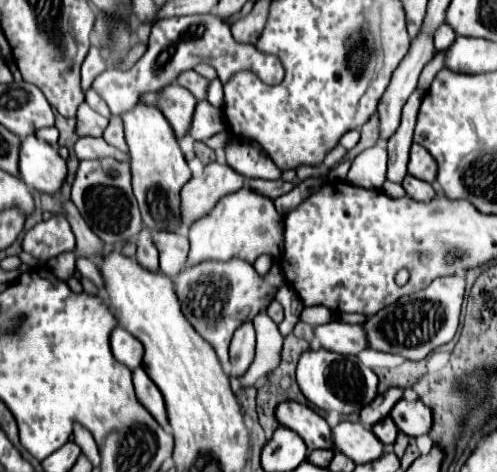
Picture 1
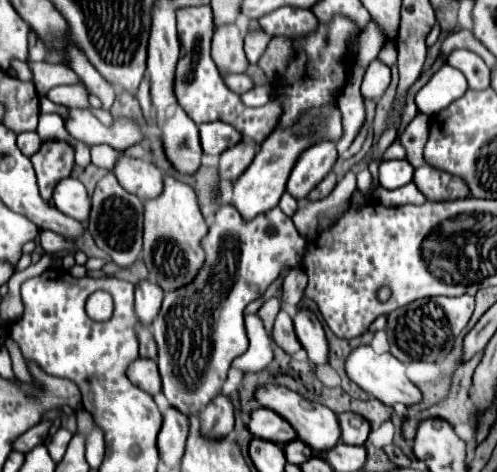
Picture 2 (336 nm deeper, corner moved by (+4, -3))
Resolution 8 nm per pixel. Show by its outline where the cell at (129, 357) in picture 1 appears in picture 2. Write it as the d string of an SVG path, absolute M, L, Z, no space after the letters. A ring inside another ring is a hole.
M138 358L136 362L132 362L130 368L128 368L128 380L134 386L138 386L144 392L148 392L150 396L156 396L158 392L162 392L160 374L158 374L158 368L156 368L154 360Z

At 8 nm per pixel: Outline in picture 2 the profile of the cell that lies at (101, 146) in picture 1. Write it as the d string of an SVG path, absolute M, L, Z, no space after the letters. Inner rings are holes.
M120 158L112 172L118 178L118 182L134 196L140 196L140 200L150 200L152 196L160 196L164 188L162 172L148 160Z

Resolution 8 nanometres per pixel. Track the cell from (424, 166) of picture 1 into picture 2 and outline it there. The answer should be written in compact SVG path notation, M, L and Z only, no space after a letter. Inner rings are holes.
M422 166L414 172L414 184L418 190L426 196L426 200L458 200L466 198L470 194L468 186L460 176L452 176L444 170L432 168L432 166Z

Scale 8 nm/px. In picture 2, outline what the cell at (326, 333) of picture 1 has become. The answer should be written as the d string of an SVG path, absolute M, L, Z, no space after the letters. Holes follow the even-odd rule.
M371 344L352 350L352 354L346 360L346 372L352 382L356 382L364 392L372 394L376 400L380 400L386 406L394 406L394 404L412 406L422 402L422 392L408 380L406 366L400 360L396 360L392 354L375 352Z

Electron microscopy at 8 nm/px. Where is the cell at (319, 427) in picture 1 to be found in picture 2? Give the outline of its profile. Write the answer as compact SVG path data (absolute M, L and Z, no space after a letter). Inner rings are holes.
M256 408L250 412L250 422L246 424L252 436L262 438L262 440L272 440L276 444L286 444L296 438L294 428L276 412L268 408Z

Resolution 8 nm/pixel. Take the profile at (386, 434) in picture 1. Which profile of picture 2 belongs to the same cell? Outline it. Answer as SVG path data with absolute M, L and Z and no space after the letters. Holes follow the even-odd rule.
M344 412L338 414L340 420L340 440L346 444L364 444L368 434L370 434L370 424L354 414L354 412Z

